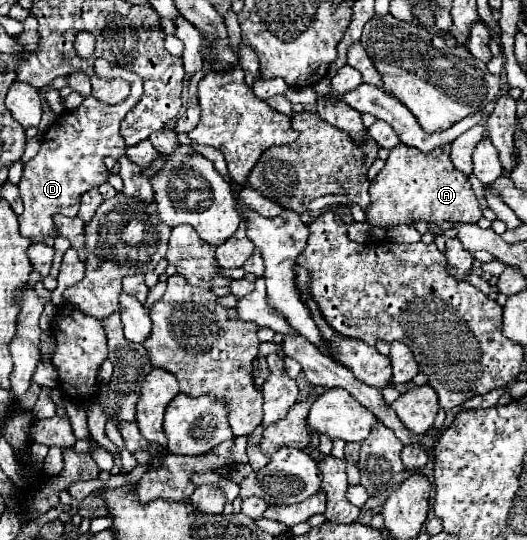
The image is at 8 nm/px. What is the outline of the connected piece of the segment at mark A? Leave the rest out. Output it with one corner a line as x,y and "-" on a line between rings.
399,144
391,150
383,170
375,176
371,184
371,204
365,210
367,222
379,228
391,228
395,224
411,224
413,220
423,222
467,222
475,224
483,212
479,202
467,182
467,176
461,174
449,158
451,144
439,146
429,154
421,154
411,146

